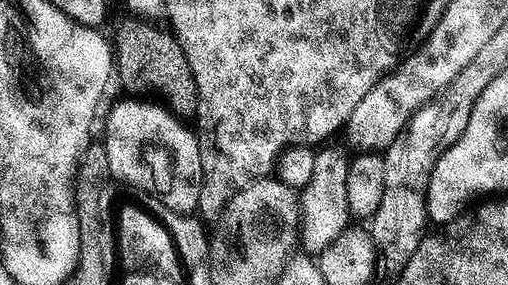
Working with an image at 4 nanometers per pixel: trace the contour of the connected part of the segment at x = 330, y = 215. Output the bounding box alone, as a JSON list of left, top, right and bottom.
[298,147,350,257]

